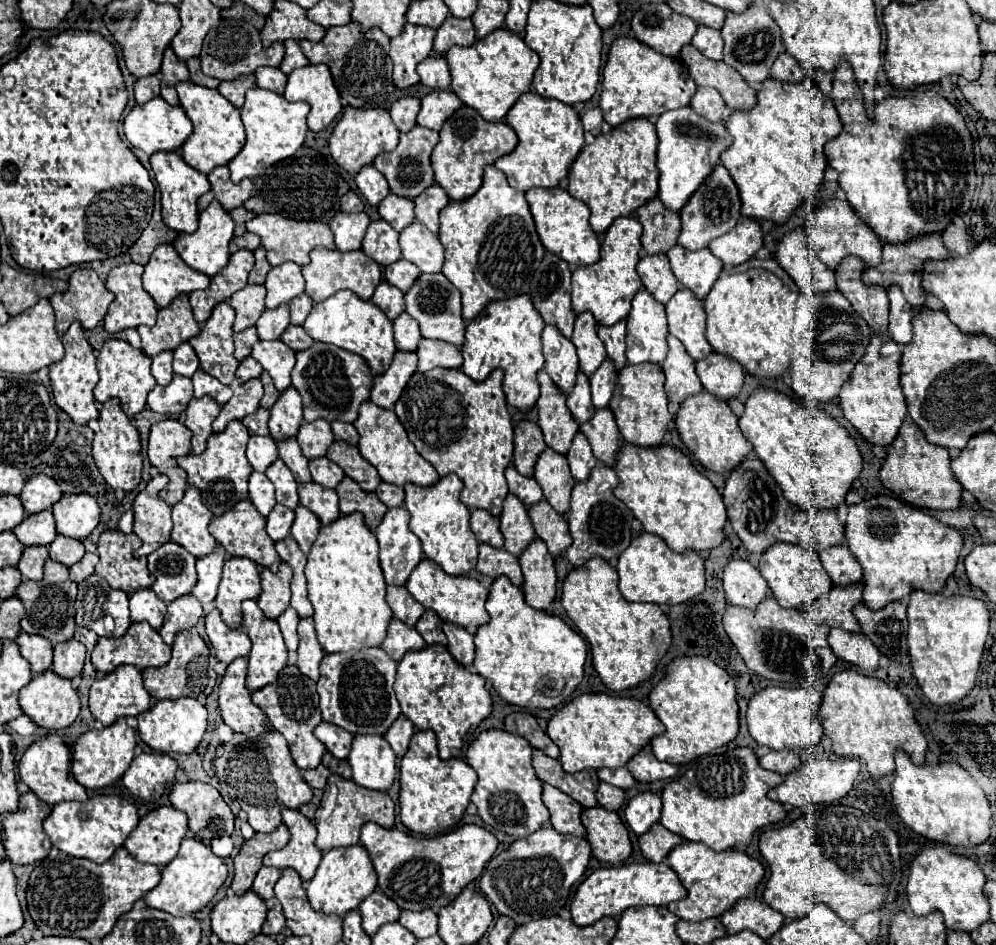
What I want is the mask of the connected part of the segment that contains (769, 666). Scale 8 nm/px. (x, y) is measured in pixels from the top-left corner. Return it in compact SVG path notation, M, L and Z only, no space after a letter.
M774 597L762 599L756 611L728 603L722 623L748 669L764 679L782 681L796 687L808 685L810 681L822 679L836 663L836 655L826 639L830 627L816 627L816 623L808 623L808 619L800 615L800 609L784 609Z

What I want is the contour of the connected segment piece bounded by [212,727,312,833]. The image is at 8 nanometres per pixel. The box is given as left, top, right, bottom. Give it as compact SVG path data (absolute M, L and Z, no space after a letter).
M268 727L268 735L264 735L264 739L248 739L246 735L234 733L228 743L216 749L212 771L216 773L220 787L228 789L232 799L240 803L240 809L248 815L248 823L254 831L274 831L282 823L282 807L298 809L312 799L312 787L304 781L296 763L292 763L284 737L272 731L272 727Z

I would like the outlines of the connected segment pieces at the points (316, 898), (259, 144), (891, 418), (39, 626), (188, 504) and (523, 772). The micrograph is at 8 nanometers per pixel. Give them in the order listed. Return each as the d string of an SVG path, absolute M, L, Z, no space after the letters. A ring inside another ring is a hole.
M360 845L352 847L334 847L332 851L322 855L322 861L314 873L314 877L306 883L306 895L310 905L316 911L344 915L350 909L356 909L364 897L368 897L376 889L376 871L372 871L372 863L368 853Z
M254 87L246 93L246 103L240 109L242 113L242 123L246 127L246 143L240 149L240 153L228 163L228 169L232 173L232 181L240 183L242 179L252 179L256 175L262 175L266 167L274 165L276 161L282 161L290 155L294 155L306 137L306 115L310 107L304 101L290 103L282 95Z
M872 335L866 353L856 363L848 383L840 391L840 405L844 417L858 429L858 433L870 443L888 447L900 425L906 419L906 399L900 389L900 357L902 345L896 343L890 335Z
M48 559L44 563L44 577L42 581L22 581L16 597L22 599L24 607L26 607L26 615L22 619L22 629L26 633L34 633L34 635L42 635L46 639L50 639L54 645L64 643L68 639L74 637L74 601L76 601L76 583L70 581L68 577L68 567Z
M188 487L182 501L172 505L172 541L180 543L194 557L204 557L218 545L208 531L212 511L202 503L200 491Z
M506 729L482 731L470 743L466 761L478 773L472 803L478 807L478 815L484 823L518 839L528 837L550 821L550 813L542 803L542 783L536 779L532 767L532 747L526 739L520 739L520 735L512 735Z

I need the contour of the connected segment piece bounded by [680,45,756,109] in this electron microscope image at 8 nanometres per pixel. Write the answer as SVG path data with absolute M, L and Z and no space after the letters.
M694 45L684 47L684 51L680 51L680 59L690 71L694 83L718 89L730 109L754 107L756 91L744 83L744 77L734 67L728 67L724 61L712 61L704 57Z

